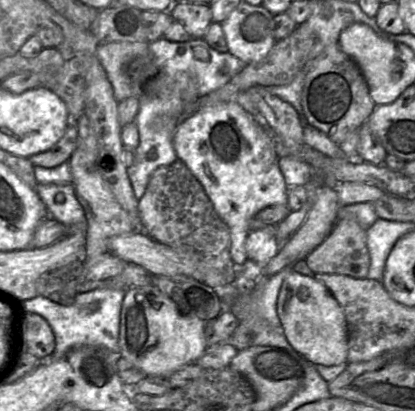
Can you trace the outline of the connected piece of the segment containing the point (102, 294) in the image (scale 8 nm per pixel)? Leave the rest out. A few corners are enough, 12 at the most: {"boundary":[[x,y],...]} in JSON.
{"boundary":[[124,289],[79,293],[68,305],[37,295],[23,314],[49,323],[51,358],[73,347],[119,353]]}

